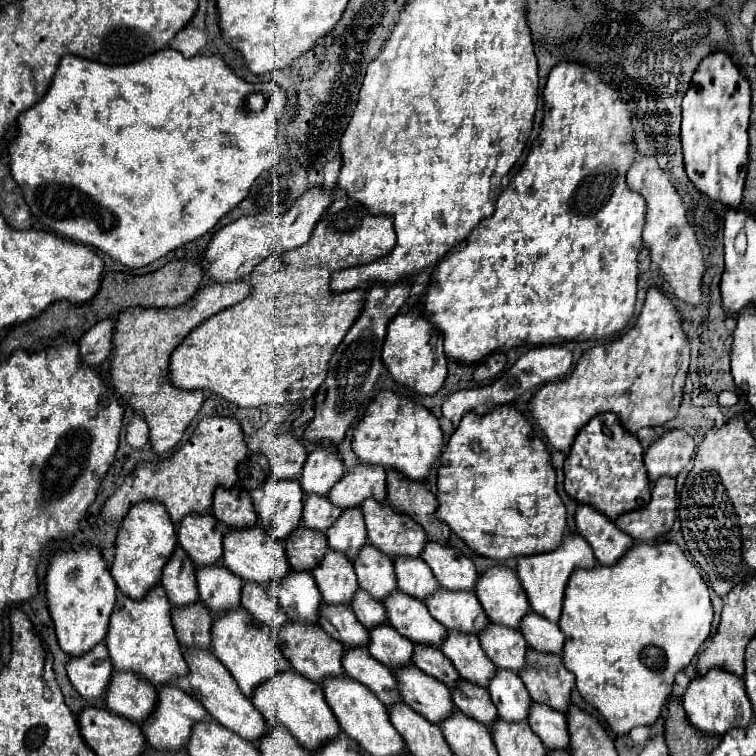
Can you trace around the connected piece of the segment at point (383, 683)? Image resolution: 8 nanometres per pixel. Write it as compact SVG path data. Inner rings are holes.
M353 648L353 652L345 652L345 674L365 684L385 706L401 700L393 674L385 668L385 664L373 660L367 648Z

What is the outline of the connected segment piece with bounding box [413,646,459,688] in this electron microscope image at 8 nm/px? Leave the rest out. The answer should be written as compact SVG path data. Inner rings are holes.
M417 648L413 650L413 664L421 668L425 674L441 680L449 688L459 682L459 674L453 668L451 660L439 648Z

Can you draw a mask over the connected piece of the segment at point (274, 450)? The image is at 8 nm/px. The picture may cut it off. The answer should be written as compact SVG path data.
M267 428L257 430L247 440L251 452L263 452L269 458L271 472L283 480L299 480L301 468L307 460L303 442L291 432L269 432Z

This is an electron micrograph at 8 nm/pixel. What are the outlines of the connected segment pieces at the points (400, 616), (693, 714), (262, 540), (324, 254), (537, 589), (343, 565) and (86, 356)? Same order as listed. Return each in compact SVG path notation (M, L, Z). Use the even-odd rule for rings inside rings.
M397 590L383 606L389 616L389 624L413 644L441 646L445 640L445 626L429 616L429 610L421 600L413 600L413 596L405 596L405 592Z
M711 668L707 674L695 676L683 694L683 706L689 722L707 734L725 734L731 728L747 728L753 722L753 708L743 678L733 676L723 668Z
M259 524L239 528L239 530L231 528L225 534L225 540L223 540L223 558L221 558L221 562L233 574L237 574L239 578L253 580L253 582L263 584L263 586L269 586L277 578L283 578L283 576L289 574L289 562L287 562L283 546L277 540L273 540L269 536L269 532L265 532L265 528L261 528Z
M341 196L339 200L335 200L329 210L321 216L321 220L317 222L311 240L303 246L299 246L297 250L289 250L281 256L269 256L265 258L261 264L257 264L257 268L251 272L249 280L253 282L253 292L237 302L235 306L229 306L227 310L221 310L217 314L213 314L209 320L201 322L173 352L171 356L171 382L177 388L183 390L209 390L213 394L223 396L225 400L237 404L237 406L245 406L245 408L255 408L255 406L265 406L265 404L287 404L287 402L299 402L299 400L309 400L315 390L319 388L319 384L325 380L327 376L327 364L333 356L333 352L337 350L337 344L345 338L345 332L353 326L353 320L357 320L357 316L361 314L361 300L365 300L365 292L367 288L357 288L357 290L349 290L349 292L339 292L333 294L331 290L331 274L337 270L345 270L345 268L353 268L353 266L361 266L361 264L369 264L373 260L377 260L379 256L383 256L385 252L389 252L389 248L393 248L397 236L393 232L393 220L389 220L389 216L371 216L371 212L367 208L361 208L361 204L357 204L357 200L349 200L347 196Z
M567 534L559 548L553 552L537 554L537 556L523 556L517 560L517 576L527 592L531 610L545 616L551 622L559 622L561 608L563 608L563 592L567 586L567 580L575 568L593 568L597 564L591 546L587 540L579 534Z
M327 550L325 560L311 572L323 600L329 604L351 604L351 598L357 590L357 576L353 570L353 562L345 560L341 552Z
M115 318L101 320L97 326L93 326L81 340L81 360L85 364L103 364L113 348L113 330L115 330Z

